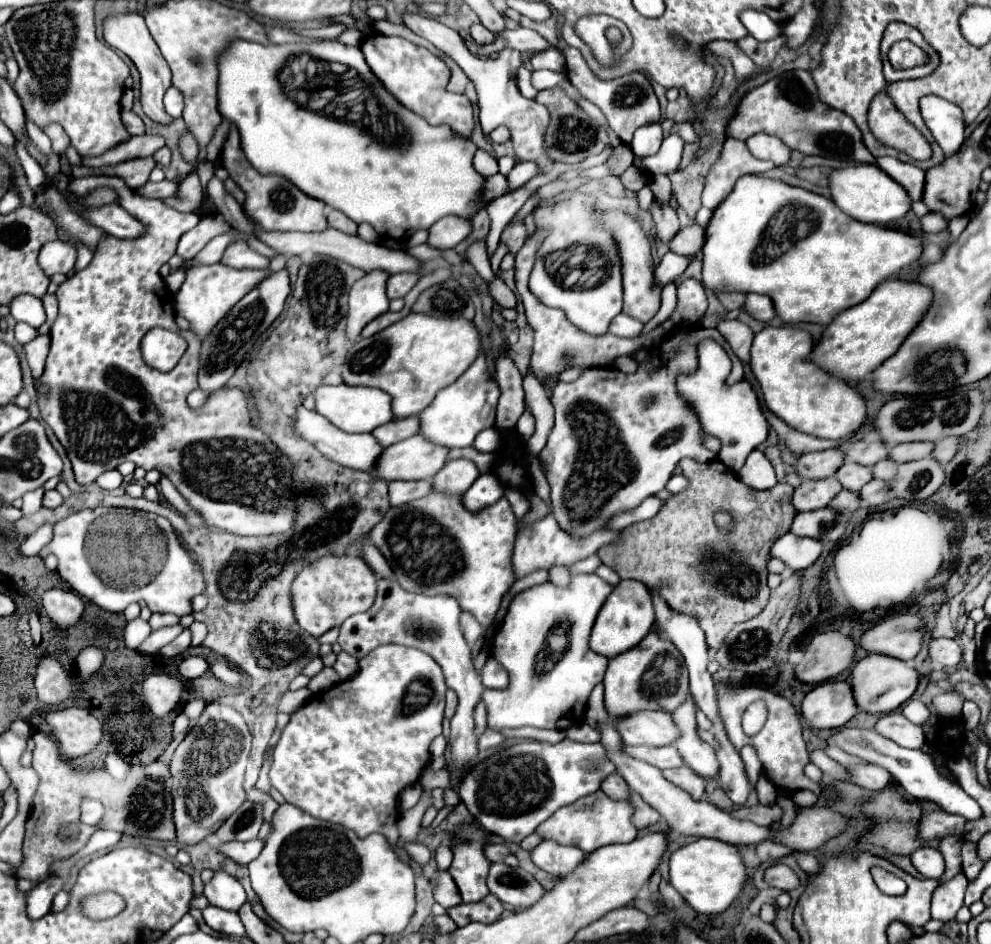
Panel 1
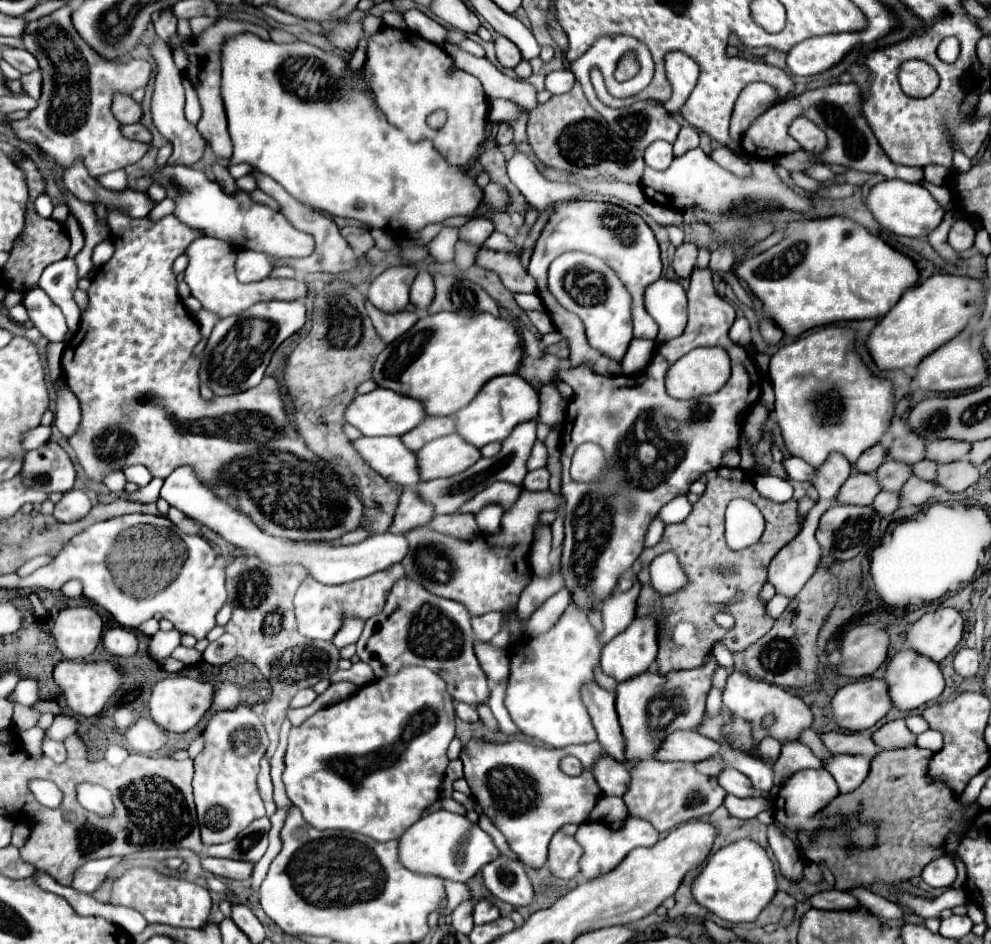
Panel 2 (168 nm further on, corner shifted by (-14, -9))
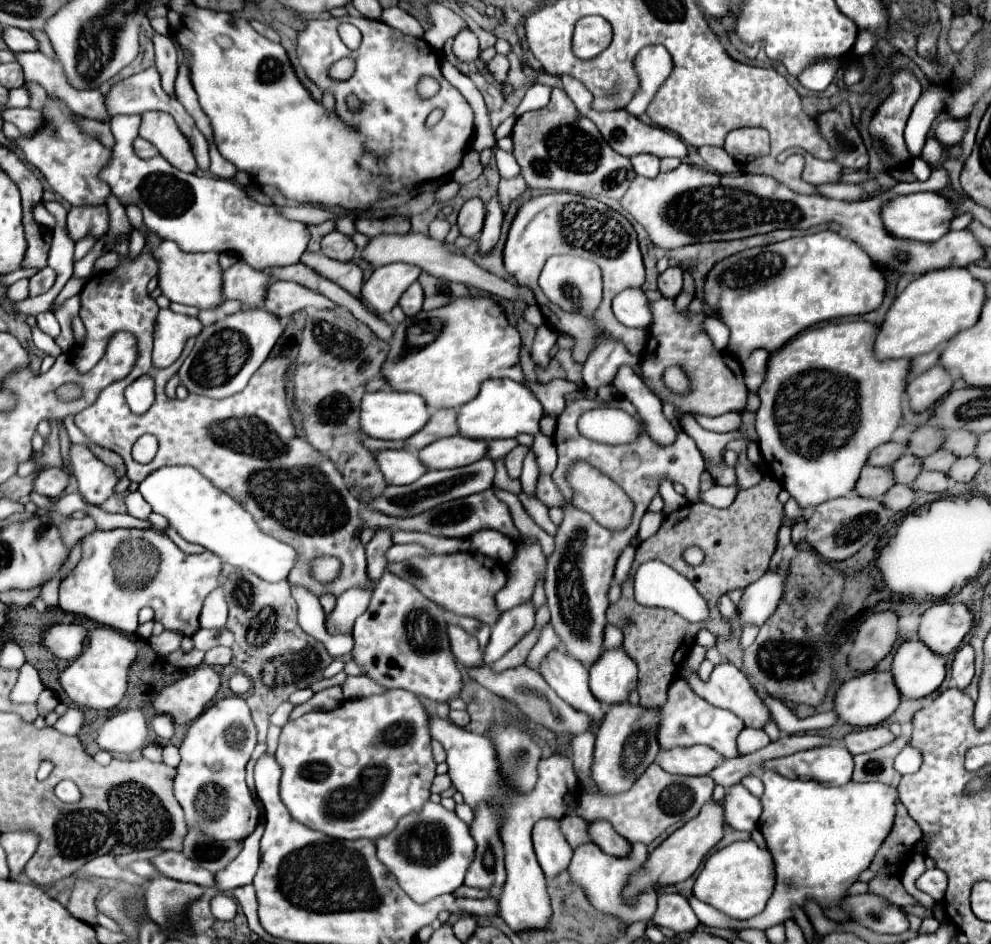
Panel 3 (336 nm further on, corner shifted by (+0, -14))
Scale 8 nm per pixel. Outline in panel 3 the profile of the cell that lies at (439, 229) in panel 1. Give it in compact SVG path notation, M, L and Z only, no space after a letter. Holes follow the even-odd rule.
M480 199L466 201L462 205L460 213L458 213L458 229L460 229L460 235L474 239L482 231L484 215L486 215L486 209L484 209L484 203Z

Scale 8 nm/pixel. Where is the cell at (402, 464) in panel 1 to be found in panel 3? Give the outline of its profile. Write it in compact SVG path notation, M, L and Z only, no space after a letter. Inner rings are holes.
M452 435L420 449L418 459L424 463L428 471L456 469L482 459L486 455L486 447L488 443L464 439L462 435Z

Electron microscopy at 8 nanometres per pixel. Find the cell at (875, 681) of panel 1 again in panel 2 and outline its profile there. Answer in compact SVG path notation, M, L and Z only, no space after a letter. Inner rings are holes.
M904 648L896 656L892 656L892 660L888 662L888 670L886 670L884 680L888 684L892 704L900 710L914 710L930 700L936 700L946 686L938 662L934 664L934 660L924 658L916 650L908 650L908 648Z

